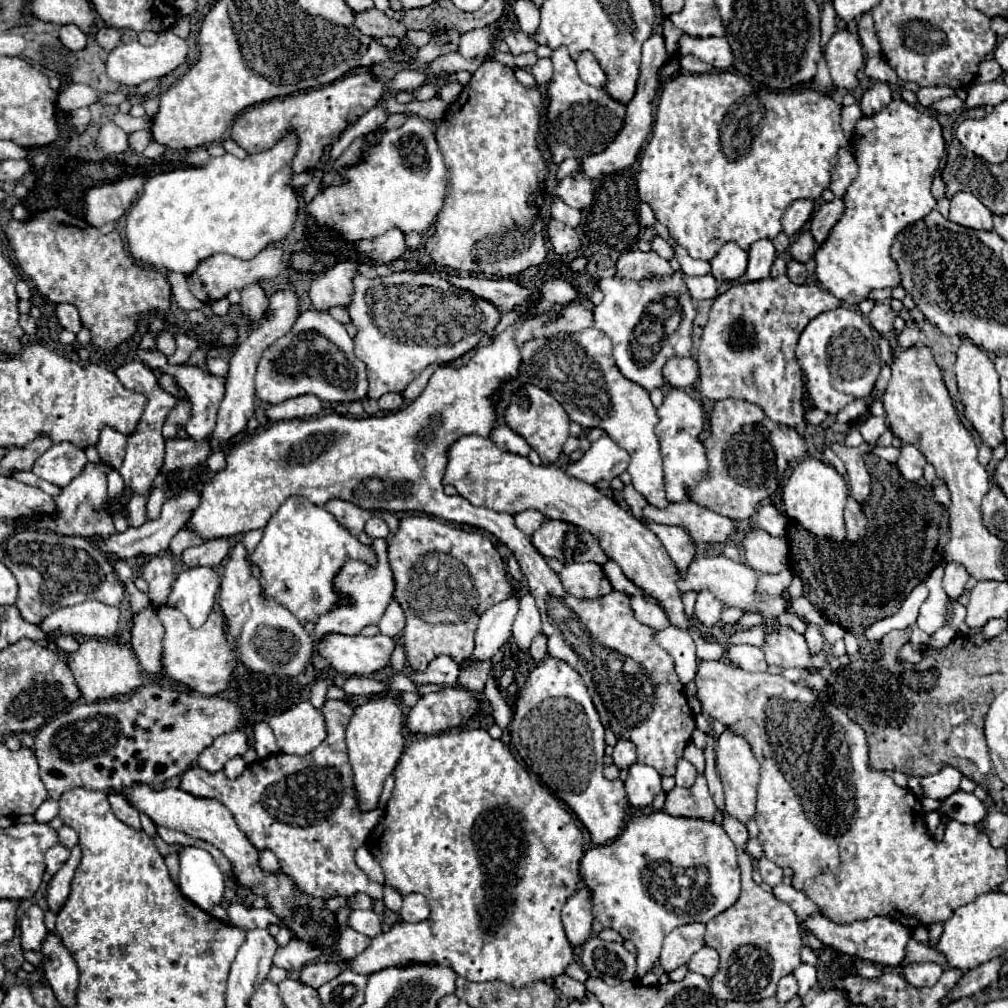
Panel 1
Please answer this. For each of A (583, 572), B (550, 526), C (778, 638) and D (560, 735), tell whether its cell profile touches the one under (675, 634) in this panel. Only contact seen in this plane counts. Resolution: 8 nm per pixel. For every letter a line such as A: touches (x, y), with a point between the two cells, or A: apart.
A: apart
B: apart
C: apart
D: apart

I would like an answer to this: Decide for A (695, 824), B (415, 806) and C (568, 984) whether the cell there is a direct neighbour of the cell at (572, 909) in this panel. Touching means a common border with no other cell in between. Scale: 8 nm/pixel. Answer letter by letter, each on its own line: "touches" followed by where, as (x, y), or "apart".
A: touches (590, 898)
B: touches (561, 920)
C: apart

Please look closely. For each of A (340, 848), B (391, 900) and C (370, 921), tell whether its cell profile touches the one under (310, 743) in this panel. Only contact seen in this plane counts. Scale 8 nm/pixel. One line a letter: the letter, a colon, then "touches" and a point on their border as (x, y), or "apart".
A: touches (317, 746)
B: apart
C: apart

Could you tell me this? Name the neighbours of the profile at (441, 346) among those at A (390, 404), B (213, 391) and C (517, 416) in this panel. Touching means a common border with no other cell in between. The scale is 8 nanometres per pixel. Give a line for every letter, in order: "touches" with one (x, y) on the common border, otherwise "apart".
A: touches (389, 392)
B: apart
C: apart

